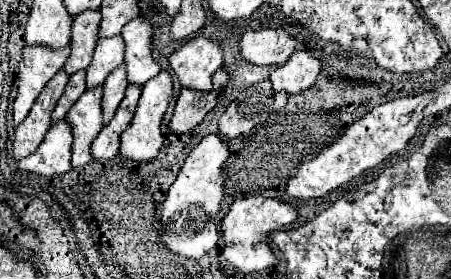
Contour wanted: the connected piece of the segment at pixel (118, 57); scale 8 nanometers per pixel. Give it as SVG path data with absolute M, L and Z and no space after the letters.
M119 34L111 38L99 38L93 60L87 68L87 88L103 84L109 72L115 70L123 60L125 60L125 42Z

